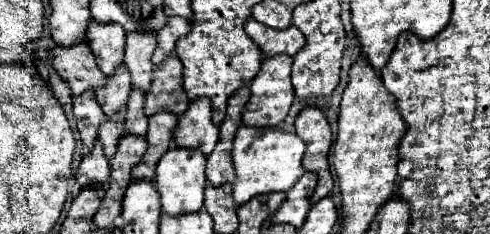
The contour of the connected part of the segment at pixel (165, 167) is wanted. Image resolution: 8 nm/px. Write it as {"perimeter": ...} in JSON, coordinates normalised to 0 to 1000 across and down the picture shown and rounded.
{"perimeter":[[[347,632],[327,675],[314,786],[318,786],[318,812],[327,829],[331,915],[367,923],[367,915],[392,915],[392,906],[412,897],[416,803],[420,803],[416,701],[420,701],[420,667],[408,667],[408,650],[392,650],[388,632]]]}

